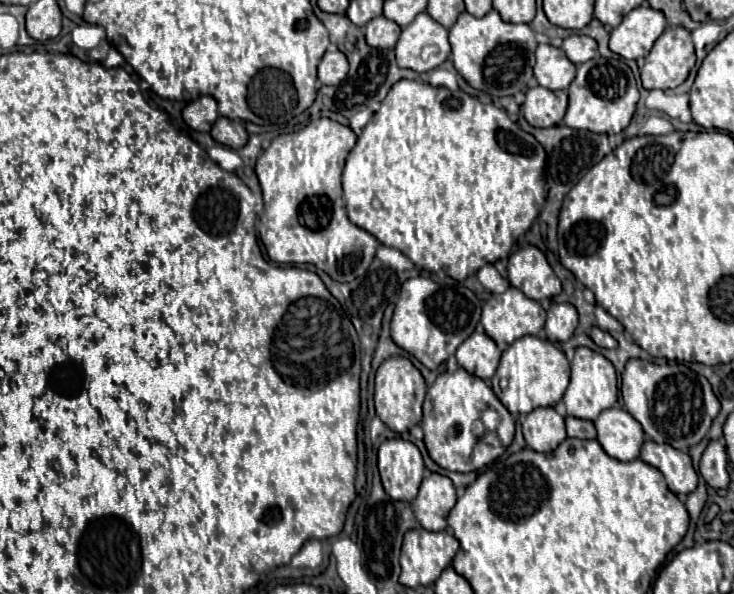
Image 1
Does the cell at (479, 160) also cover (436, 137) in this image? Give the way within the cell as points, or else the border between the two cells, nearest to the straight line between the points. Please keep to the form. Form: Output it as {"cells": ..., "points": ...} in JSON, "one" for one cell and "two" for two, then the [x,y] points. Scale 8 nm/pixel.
{"cells":"one","points":[[483,154],[452,132]]}

